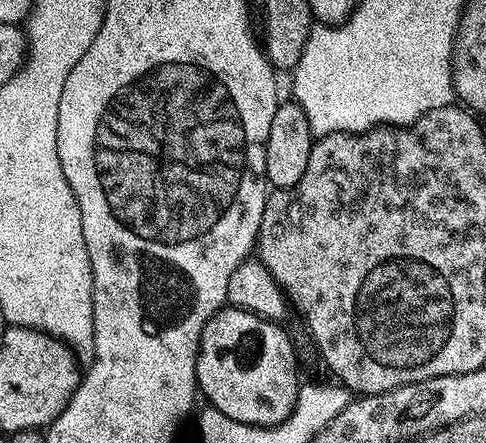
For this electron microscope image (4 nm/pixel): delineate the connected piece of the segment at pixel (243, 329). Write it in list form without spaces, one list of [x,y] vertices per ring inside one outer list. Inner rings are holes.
[[[224,306],[216,312],[205,326],[199,339],[199,357],[195,367],[195,382],[198,391],[212,408],[221,410],[229,418],[246,424],[274,426],[287,419],[293,410],[301,387],[299,372],[295,369],[295,348],[287,337],[282,323],[269,320],[240,308]]]

